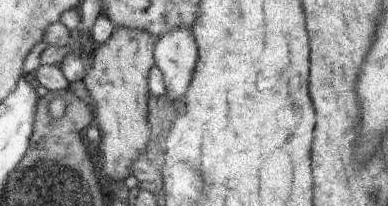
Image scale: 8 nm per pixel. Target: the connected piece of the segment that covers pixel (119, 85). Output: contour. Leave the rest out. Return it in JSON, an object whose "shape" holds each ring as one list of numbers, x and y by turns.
{"shape":[[115,27,106,43,93,47,92,67,87,69,83,77,94,122,100,131,99,148,104,159,101,175,104,175,107,183,120,187,125,186,124,181,132,171,134,159,138,159,151,138,147,83,149,71,155,65,154,46,155,39,146,31]]}

